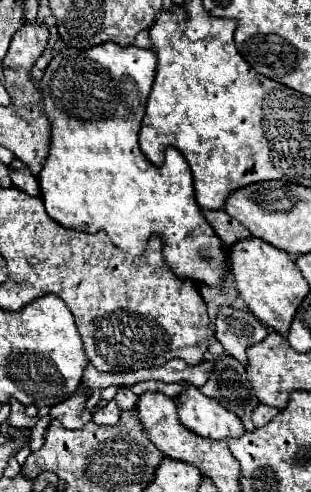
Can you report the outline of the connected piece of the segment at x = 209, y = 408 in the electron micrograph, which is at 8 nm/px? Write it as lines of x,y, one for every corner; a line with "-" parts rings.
188,383
186,391
180,393
180,399
178,415
188,431
210,441
222,441
228,437
238,439
246,433
242,421
234,413
228,413
222,405
216,405
216,401
208,401
198,387

